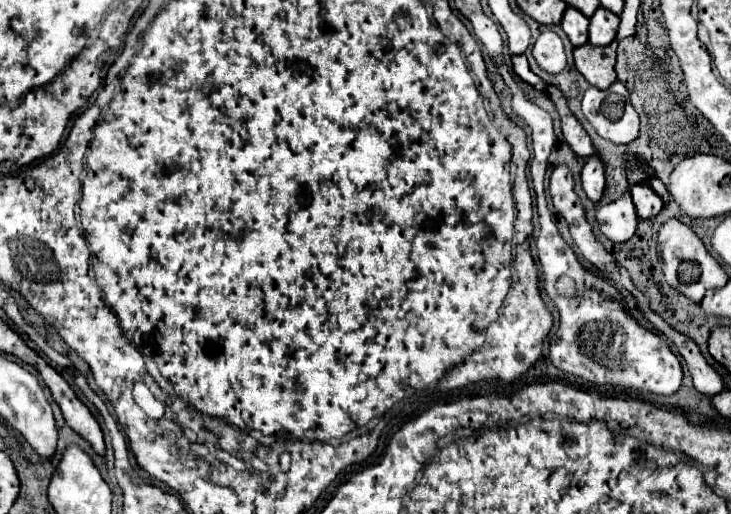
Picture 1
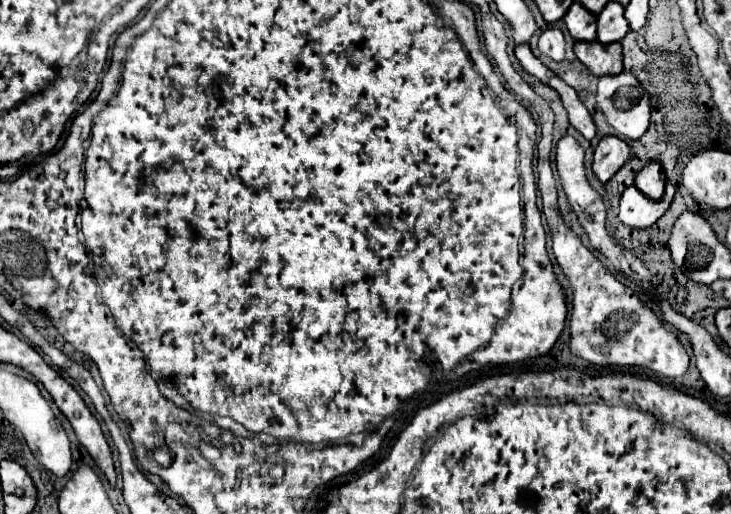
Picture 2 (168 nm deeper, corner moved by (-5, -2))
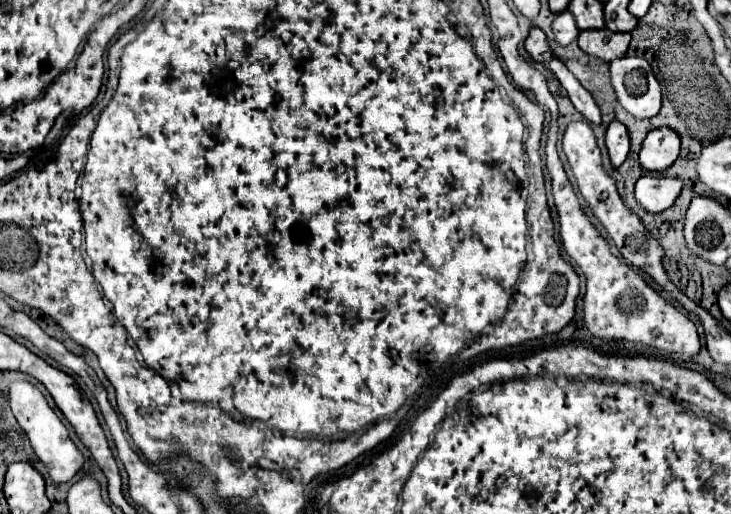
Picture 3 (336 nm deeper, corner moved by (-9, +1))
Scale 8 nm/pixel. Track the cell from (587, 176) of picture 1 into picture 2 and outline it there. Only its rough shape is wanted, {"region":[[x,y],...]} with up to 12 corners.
{"region":[[616,136],[596,146],[592,170],[606,184],[628,160],[630,148]]}

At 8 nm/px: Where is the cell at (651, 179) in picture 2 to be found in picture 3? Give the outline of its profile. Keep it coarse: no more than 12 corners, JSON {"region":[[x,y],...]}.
{"region":[[664,127],[646,135],[644,171],[668,169],[680,153],[680,137]]}

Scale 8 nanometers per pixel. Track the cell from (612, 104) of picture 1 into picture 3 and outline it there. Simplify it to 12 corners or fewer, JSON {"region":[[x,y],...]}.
{"region":[[642,57],[610,63],[620,105],[634,119],[660,111],[660,85]]}

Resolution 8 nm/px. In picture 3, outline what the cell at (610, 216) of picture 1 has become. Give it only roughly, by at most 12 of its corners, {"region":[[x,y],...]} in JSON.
{"region":[[644,175],[634,197],[648,213],[674,205],[680,179]]}

